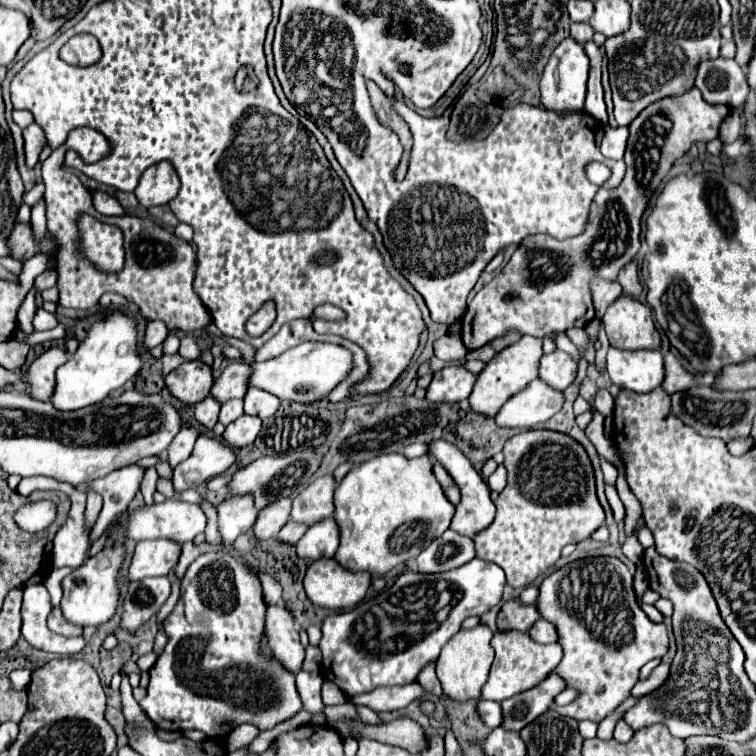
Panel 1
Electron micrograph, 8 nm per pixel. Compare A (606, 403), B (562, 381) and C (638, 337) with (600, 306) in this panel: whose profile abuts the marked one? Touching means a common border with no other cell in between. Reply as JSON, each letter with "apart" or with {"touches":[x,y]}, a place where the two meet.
{"A":"apart","B":"apart","C":{"touches":[610,304]}}

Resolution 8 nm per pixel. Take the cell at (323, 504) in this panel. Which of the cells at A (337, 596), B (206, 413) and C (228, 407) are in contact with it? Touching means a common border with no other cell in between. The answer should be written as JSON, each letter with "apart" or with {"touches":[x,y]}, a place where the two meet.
{"A":"apart","B":"apart","C":"apart"}

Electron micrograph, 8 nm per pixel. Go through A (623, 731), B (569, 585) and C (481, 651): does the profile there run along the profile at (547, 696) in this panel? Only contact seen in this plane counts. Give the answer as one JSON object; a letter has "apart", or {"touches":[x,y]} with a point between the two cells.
{"A":"apart","B":{"touches":[561,677]},"C":"apart"}

